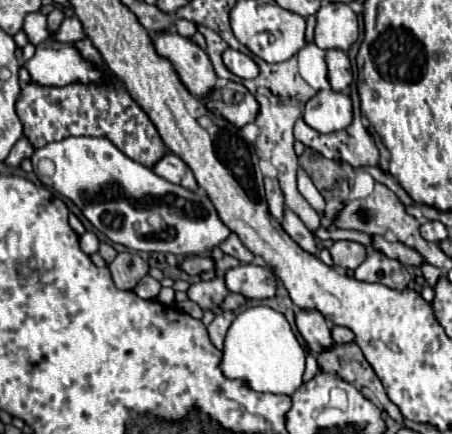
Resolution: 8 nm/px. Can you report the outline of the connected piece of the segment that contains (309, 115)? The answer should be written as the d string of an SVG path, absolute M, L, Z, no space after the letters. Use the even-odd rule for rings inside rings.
M319 90L303 108L303 120L317 132L335 132L351 124L351 98L335 90Z

